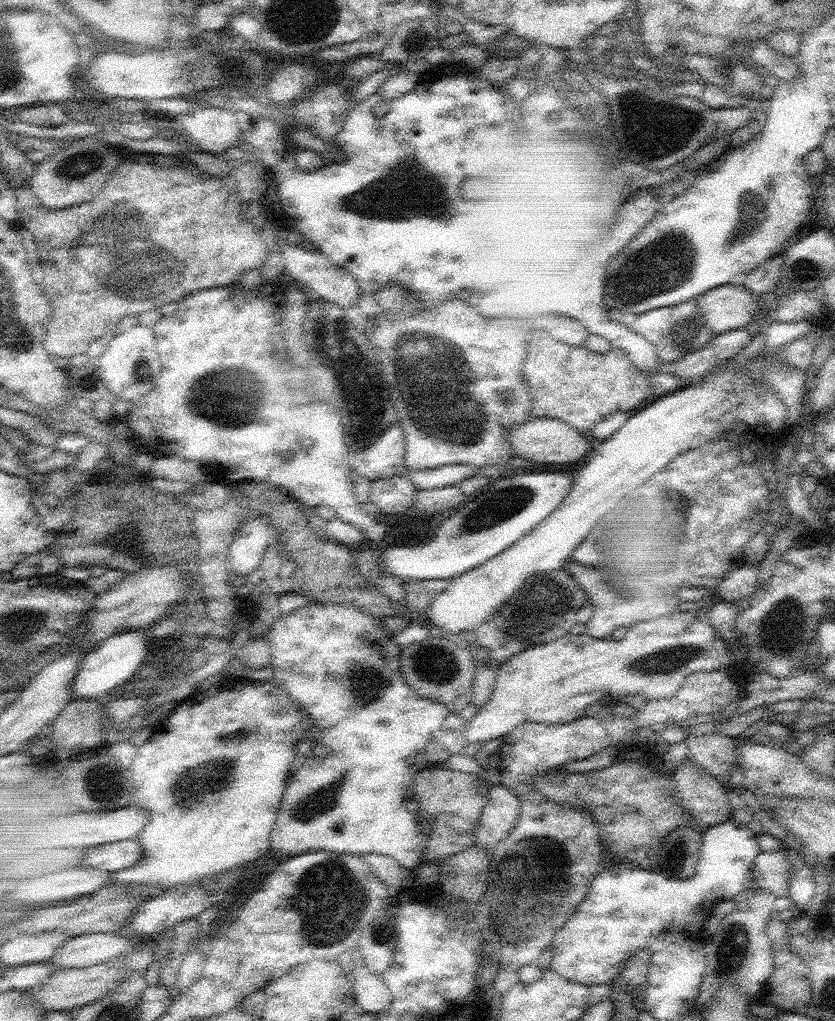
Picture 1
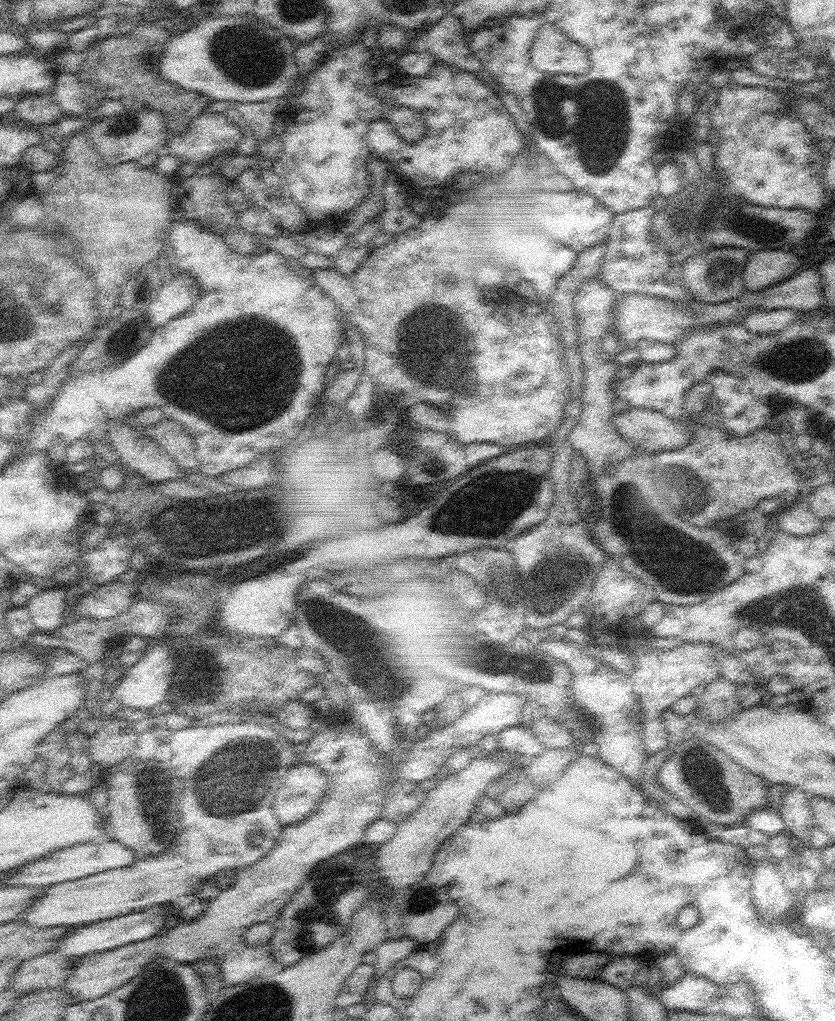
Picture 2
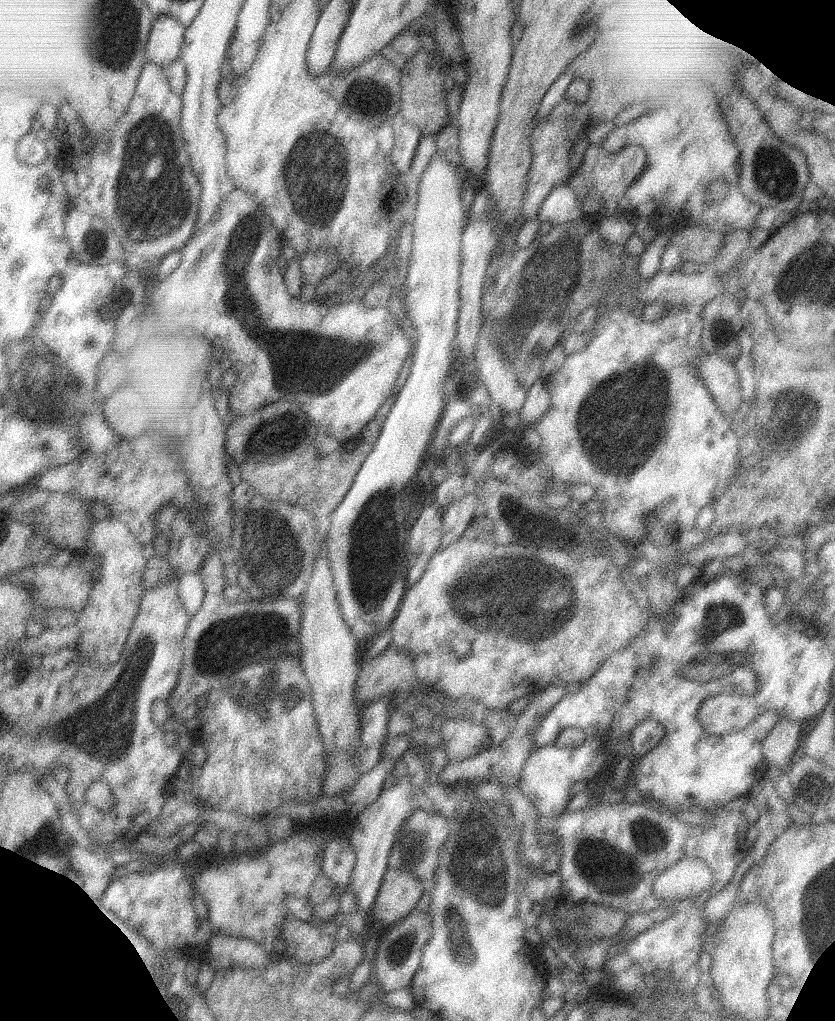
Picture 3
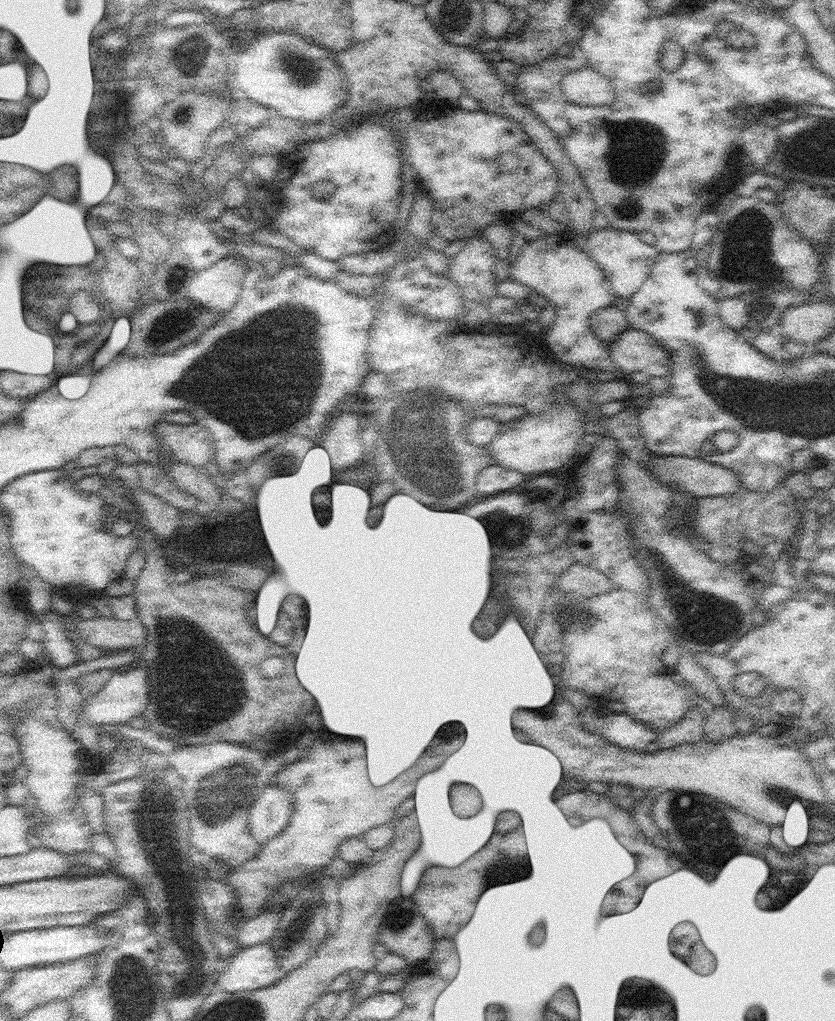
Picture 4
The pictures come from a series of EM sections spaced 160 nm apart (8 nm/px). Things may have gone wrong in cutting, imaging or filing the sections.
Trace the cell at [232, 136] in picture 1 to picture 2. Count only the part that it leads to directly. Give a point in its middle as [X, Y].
[212, 134]

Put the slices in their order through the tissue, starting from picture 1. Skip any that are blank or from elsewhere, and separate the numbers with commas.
1, 3, 2, 4

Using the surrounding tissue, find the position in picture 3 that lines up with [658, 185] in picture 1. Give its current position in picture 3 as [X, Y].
[543, 895]

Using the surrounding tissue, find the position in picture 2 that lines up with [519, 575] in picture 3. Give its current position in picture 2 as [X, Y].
[426, 369]

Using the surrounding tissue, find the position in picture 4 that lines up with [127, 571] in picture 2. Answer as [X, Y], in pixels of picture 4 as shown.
[133, 575]

